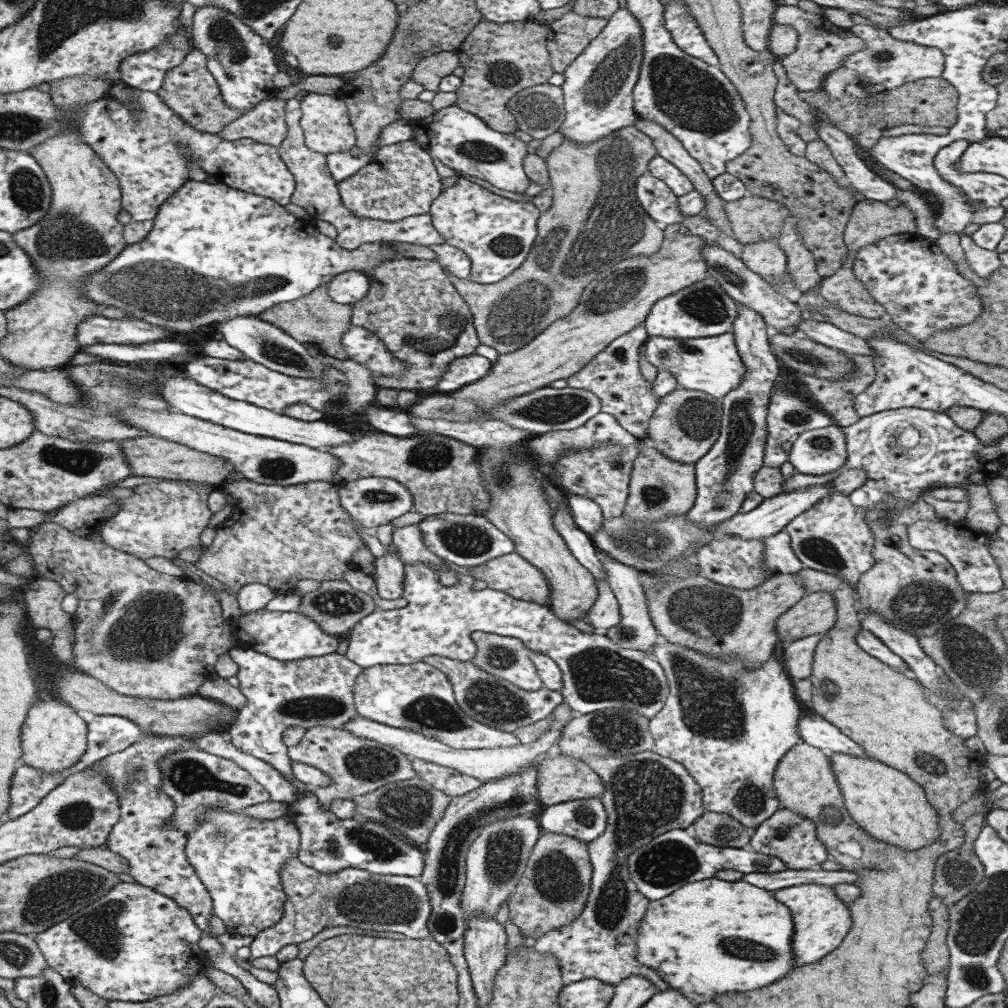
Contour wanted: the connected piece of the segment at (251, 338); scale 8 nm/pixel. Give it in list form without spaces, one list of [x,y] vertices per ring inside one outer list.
[[[238,316],[226,322],[216,322],[214,328],[216,332],[222,334],[228,345],[240,350],[247,359],[282,374],[304,379],[318,379],[325,372],[323,364],[318,359],[312,358],[302,343],[292,339],[280,328],[258,319],[257,316]]]

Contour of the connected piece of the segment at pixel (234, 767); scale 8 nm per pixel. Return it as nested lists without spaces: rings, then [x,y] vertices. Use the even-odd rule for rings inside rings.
[[[178,749],[173,753],[168,753],[159,760],[159,767],[161,768],[161,791],[172,798],[176,808],[170,820],[172,820],[172,825],[184,834],[192,833],[196,829],[206,809],[218,807],[228,812],[241,812],[244,808],[271,800],[270,793],[257,780],[254,780],[247,770],[240,768],[233,760],[210,754],[202,749]]]

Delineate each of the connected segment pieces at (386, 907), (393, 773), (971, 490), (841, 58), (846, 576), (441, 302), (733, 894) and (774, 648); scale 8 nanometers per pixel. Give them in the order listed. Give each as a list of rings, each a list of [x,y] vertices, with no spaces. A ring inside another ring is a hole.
[[[298,858],[288,860],[282,866],[282,886],[287,899],[284,903],[284,914],[282,918],[270,928],[262,930],[258,936],[253,938],[251,943],[250,958],[260,958],[265,956],[275,956],[275,954],[286,945],[300,945],[308,941],[323,929],[329,926],[350,926],[360,928],[362,931],[372,931],[378,934],[382,932],[392,932],[404,934],[410,939],[425,939],[430,935],[428,931],[428,921],[431,913],[430,895],[426,885],[418,878],[410,876],[388,876],[372,874],[358,870],[358,868],[344,868],[336,874],[320,874],[314,868],[308,868]]]
[[[325,726],[310,727],[296,746],[287,749],[287,755],[292,763],[309,764],[330,777],[329,785],[311,788],[318,798],[320,808],[329,811],[332,800],[338,800],[338,798],[348,800],[364,796],[391,782],[408,780],[417,776],[412,759],[403,752],[367,738],[358,738],[345,729]]]
[[[963,484],[959,487],[968,493],[969,507],[964,516],[967,525],[979,532],[997,532],[1001,520],[990,498],[988,487],[981,484]]]
[[[783,4],[777,6],[773,14],[773,22],[774,25],[790,24],[797,30],[796,50],[785,58],[780,58],[778,63],[783,65],[786,76],[799,91],[822,89],[823,80],[832,71],[838,70],[851,54],[865,48],[865,42],[849,29],[832,24],[823,13],[806,12],[799,6]]]
[[[834,492],[821,498],[816,504],[813,504],[808,510],[795,516],[784,528],[790,535],[790,546],[794,551],[795,557],[808,568],[841,576],[849,584],[857,586],[859,578],[874,564],[872,549],[874,546],[874,534],[865,521],[864,507],[857,507],[850,502],[847,495]]]
[[[396,259],[384,260],[382,264],[367,272],[371,280],[366,296],[352,304],[351,324],[368,329],[386,345],[388,353],[408,365],[402,378],[378,376],[378,385],[386,389],[403,389],[419,391],[438,387],[452,361],[464,356],[474,355],[480,340],[478,339],[471,310],[468,303],[458,294],[449,276],[443,271],[441,264],[433,260]]]
[[[715,877],[690,882],[668,896],[647,904],[638,928],[637,961],[655,970],[661,979],[667,982],[669,988],[681,992],[695,1004],[710,1002],[717,994],[751,991],[788,976],[794,968],[790,948],[794,944],[790,942],[794,934],[792,920],[790,909],[776,900],[772,891],[744,881],[728,882]],[[734,946],[740,952],[732,952]],[[754,946],[764,946],[762,952],[766,954],[766,958],[758,956],[758,950],[754,950]]]
[[[642,572],[639,581],[647,599],[647,609],[651,621],[657,632],[661,634],[661,639],[665,639],[671,644],[685,646],[690,650],[697,650],[714,658],[727,660],[727,656],[737,656],[747,668],[758,668],[778,654],[782,642],[775,629],[777,618],[807,594],[797,573],[772,575],[768,580],[750,590],[724,586],[701,574],[681,579],[678,577],[654,579],[650,574]]]

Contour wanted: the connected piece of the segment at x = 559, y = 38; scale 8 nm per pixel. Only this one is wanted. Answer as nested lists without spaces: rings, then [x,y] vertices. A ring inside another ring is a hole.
[[[570,11],[550,24],[547,48],[553,71],[563,74],[583,48],[602,32],[607,21],[607,18],[585,17]]]

